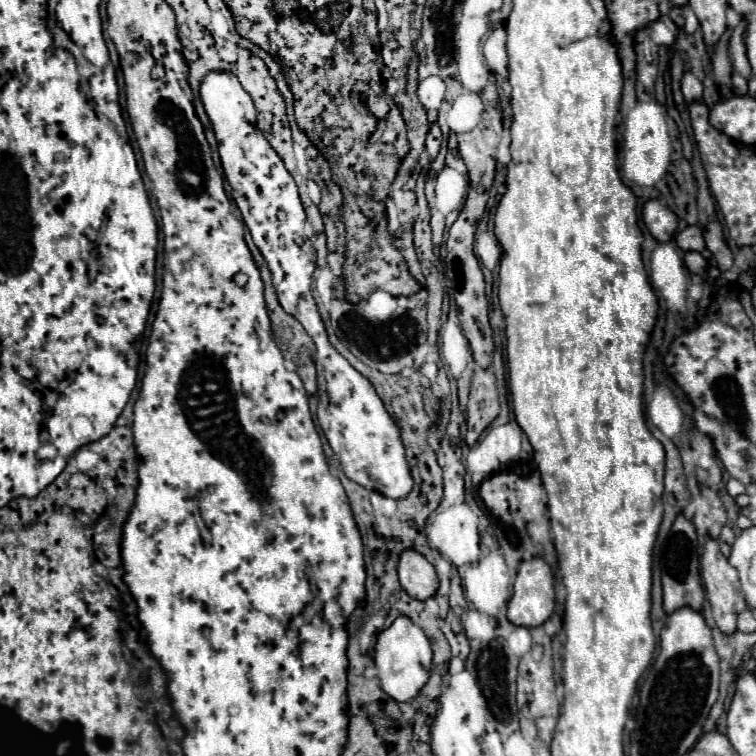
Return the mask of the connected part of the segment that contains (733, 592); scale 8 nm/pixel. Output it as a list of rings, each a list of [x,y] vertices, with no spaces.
[[[707,540],[705,544],[701,578],[717,628],[723,634],[737,632],[737,616],[747,608],[745,596],[741,592],[737,570],[727,562],[727,558],[719,550],[719,544],[713,540]]]

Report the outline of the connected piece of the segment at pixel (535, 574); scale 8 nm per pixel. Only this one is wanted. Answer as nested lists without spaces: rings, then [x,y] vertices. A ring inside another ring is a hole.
[[[543,558],[521,562],[513,596],[507,606],[507,618],[515,626],[541,626],[555,608],[553,574]]]

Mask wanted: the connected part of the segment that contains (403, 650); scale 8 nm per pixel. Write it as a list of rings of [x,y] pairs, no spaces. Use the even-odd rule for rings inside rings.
[[[399,616],[377,638],[377,646],[375,646],[377,676],[381,680],[381,688],[385,690],[385,694],[389,694],[397,702],[409,702],[421,692],[421,688],[429,680],[431,660],[433,660],[433,650],[427,636],[409,618]]]

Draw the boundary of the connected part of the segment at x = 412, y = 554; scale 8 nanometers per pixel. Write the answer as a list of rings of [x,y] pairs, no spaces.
[[[407,550],[399,558],[399,582],[403,590],[415,600],[427,600],[435,596],[439,580],[433,564],[427,562],[419,552]]]

